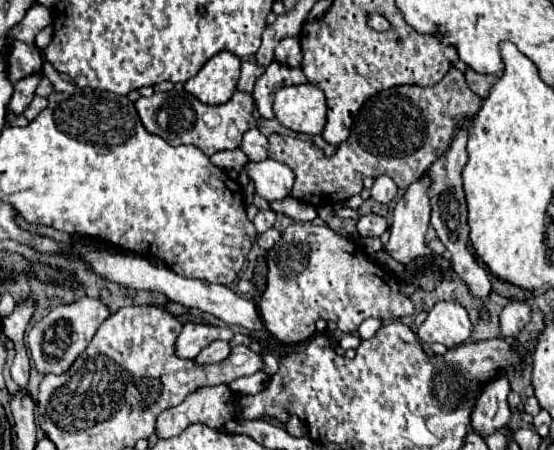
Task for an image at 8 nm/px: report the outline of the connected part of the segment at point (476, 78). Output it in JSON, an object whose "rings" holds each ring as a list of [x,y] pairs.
{"rings":[[[469,69],[469,71],[465,73],[465,79],[467,79],[469,89],[471,89],[473,93],[477,93],[481,99],[485,99],[485,97],[489,95],[489,89],[493,87],[495,79],[499,79],[499,77],[497,77],[497,75],[481,75],[481,73]]]}

